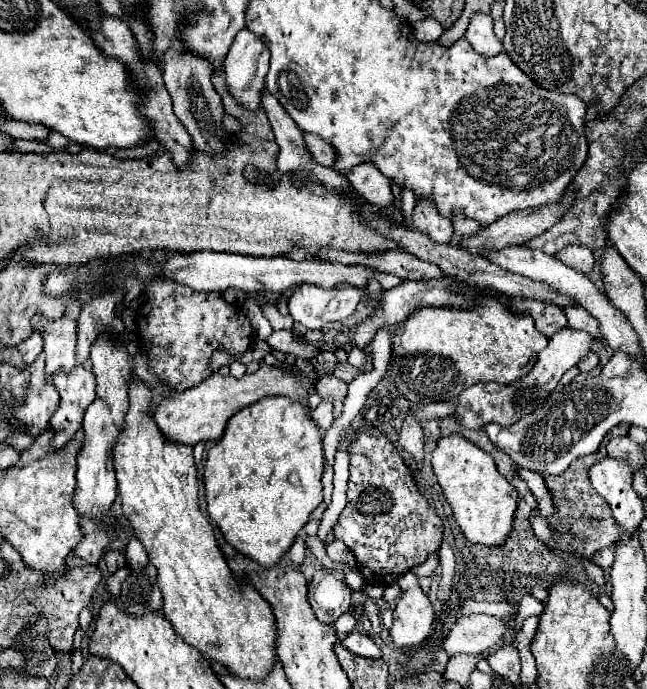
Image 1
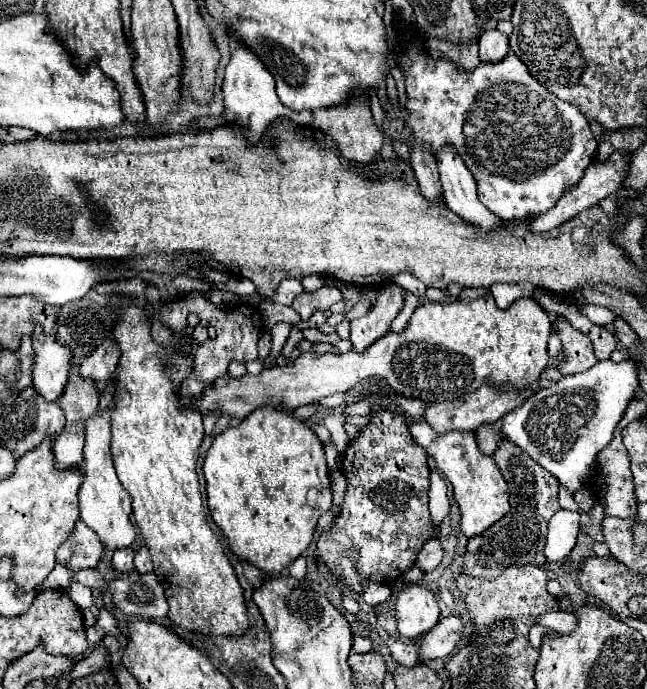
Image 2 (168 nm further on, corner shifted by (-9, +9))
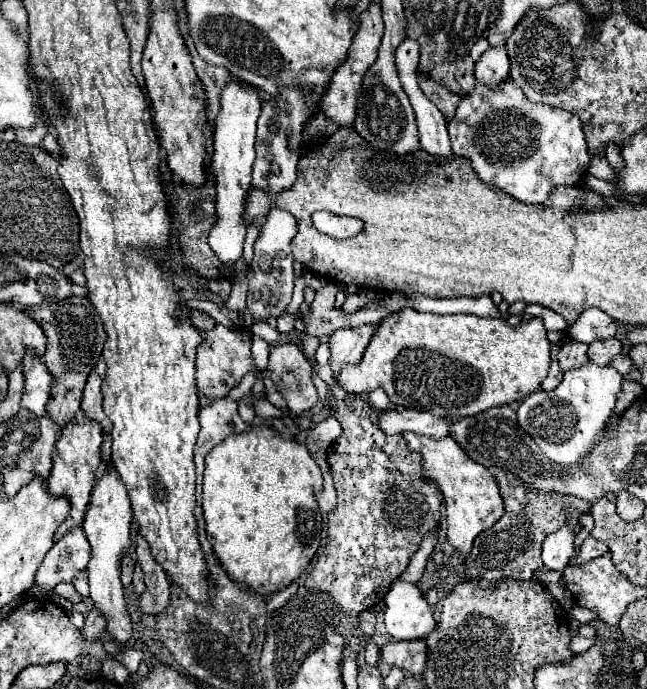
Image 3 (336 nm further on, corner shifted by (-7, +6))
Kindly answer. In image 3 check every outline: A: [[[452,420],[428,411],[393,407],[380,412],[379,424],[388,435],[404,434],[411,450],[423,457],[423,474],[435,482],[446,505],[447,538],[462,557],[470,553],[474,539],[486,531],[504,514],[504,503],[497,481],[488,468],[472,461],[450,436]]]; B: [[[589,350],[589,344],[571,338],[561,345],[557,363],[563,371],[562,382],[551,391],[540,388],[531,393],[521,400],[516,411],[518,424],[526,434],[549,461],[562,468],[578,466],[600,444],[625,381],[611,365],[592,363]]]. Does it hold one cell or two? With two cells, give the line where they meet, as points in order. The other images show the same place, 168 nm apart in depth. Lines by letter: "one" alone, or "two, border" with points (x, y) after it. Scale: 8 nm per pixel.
A: two, border (404, 434), (407, 431), (412, 431), (435, 439), (449, 436)
B: two, border (590, 362), (577, 368), (566, 370), (563, 373)

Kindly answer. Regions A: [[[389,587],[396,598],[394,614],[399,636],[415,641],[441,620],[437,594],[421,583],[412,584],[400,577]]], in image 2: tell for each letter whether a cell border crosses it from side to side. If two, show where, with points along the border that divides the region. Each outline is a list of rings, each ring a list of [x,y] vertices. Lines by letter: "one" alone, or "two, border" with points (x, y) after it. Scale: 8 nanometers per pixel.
A: one

